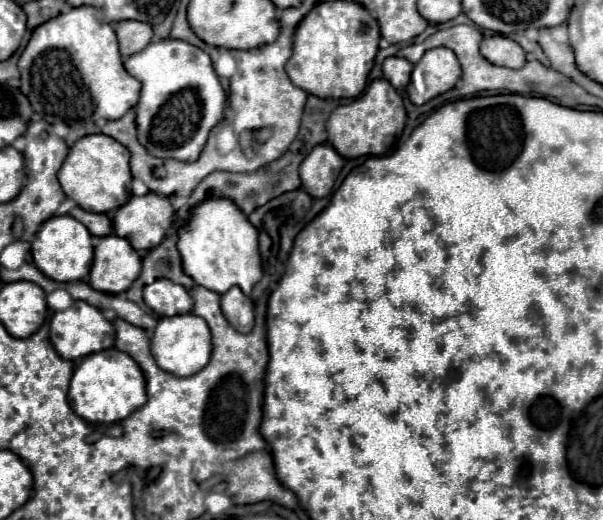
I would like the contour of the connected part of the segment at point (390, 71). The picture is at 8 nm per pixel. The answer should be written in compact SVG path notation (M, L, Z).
M389 57L389 59L385 59L385 63L383 63L383 77L385 77L395 89L407 87L407 83L409 83L409 79L411 79L411 71L413 71L413 65L411 65L407 59L401 59L401 57Z

